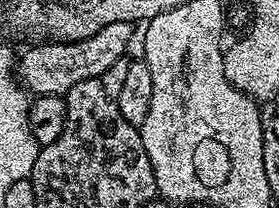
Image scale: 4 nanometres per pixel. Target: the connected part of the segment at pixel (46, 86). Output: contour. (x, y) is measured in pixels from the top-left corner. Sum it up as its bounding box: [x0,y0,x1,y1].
[17,22,132,96]

